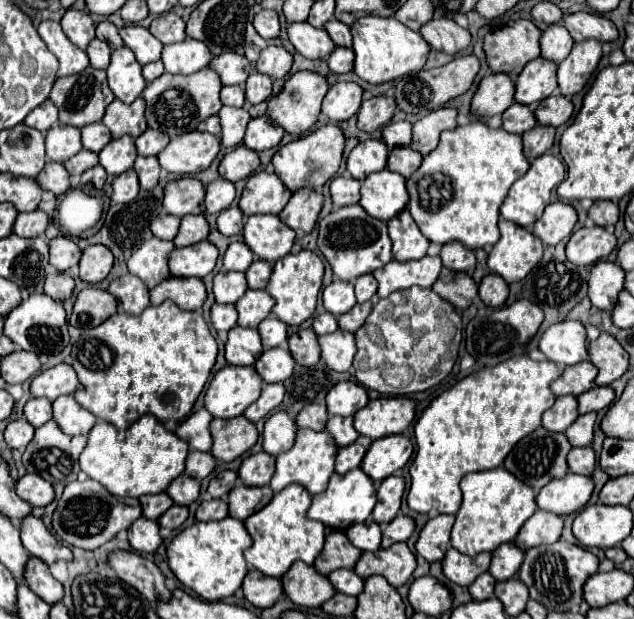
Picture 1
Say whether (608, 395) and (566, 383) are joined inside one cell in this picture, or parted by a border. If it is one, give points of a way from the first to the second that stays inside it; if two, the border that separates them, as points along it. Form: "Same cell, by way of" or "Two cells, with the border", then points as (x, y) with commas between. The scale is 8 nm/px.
Two cells, with the border (577, 398), (582, 393), (588, 391), (588, 389), (591, 389), (595, 384)

